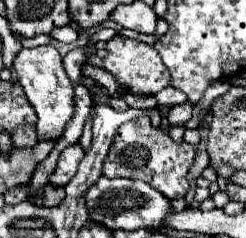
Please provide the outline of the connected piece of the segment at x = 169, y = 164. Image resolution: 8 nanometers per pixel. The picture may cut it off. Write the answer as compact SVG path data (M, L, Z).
M140 117L136 121L128 121L118 127L112 147L104 161L104 175L140 179L158 189L160 193L164 193L168 199L178 199L184 197L188 191L186 173L194 161L194 151L196 151L194 145L174 143L170 135L162 133L158 127L152 127L148 117Z

